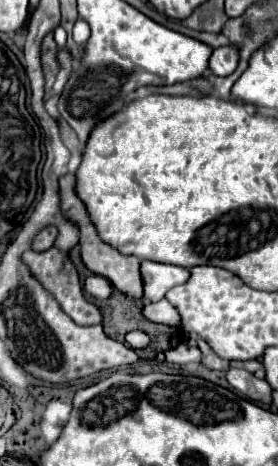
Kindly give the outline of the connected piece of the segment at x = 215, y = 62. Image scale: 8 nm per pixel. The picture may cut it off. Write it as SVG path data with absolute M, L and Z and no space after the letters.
M228 45L228 47L218 47L212 51L210 57L210 71L218 77L226 77L230 73L234 73L238 65L238 49Z

